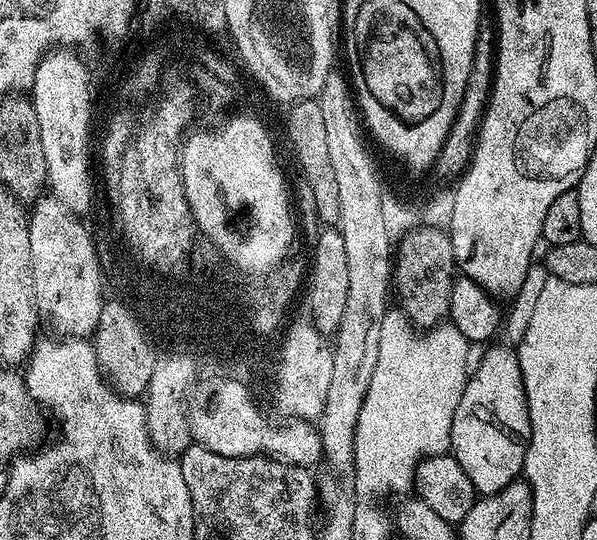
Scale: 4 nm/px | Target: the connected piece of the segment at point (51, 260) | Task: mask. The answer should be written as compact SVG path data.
M45 194L32 205L29 212L31 234L31 278L35 278L35 302L42 317L49 316L49 324L61 338L89 338L96 333L101 307L106 297L101 296L103 277L99 258L96 257L93 237L88 227L80 224L78 217L64 208L52 194Z

